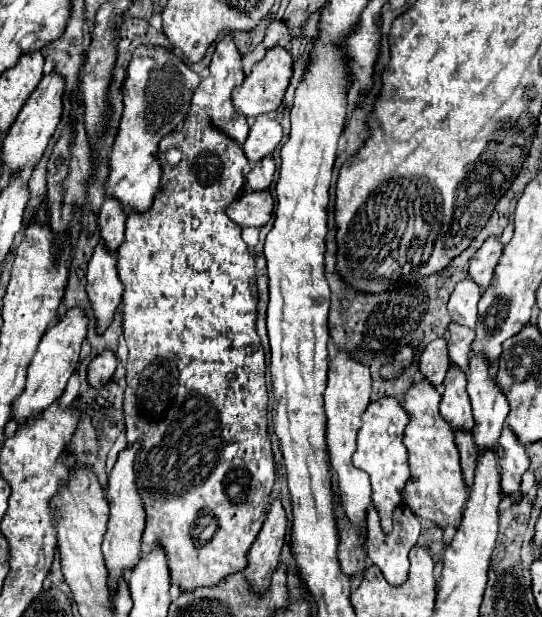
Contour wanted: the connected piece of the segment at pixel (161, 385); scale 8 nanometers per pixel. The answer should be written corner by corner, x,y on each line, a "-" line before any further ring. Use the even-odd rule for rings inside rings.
224,36
218,46
216,52
212,56
210,68
208,68
208,76
203,78
194,92
191,106
182,128
176,130
174,134
166,136
160,142
158,148
158,160
162,166
162,188
158,192
158,196
154,196
154,204
150,210
146,210
144,214
128,214
126,220
126,240
124,244
118,248
118,276
120,282
124,284
124,294
122,294
122,306
124,306
124,338
128,344
128,364
126,364
126,392
124,392
124,424
126,424
126,438
128,438
128,446
132,446
134,442
138,442
142,438
142,446
136,454
134,460
134,472
136,472
136,486
142,498
142,506
146,512
146,530
142,536
144,544
158,544
168,558
168,570
170,570
170,580
172,586
180,588
182,592
194,592
196,588
202,586
216,586
220,584
228,574
240,572
246,568
248,560
246,554
252,546
252,542
256,540
268,504
270,504
270,490
274,484
274,462
272,462
272,448
270,448
270,438
266,434
266,406
268,406
268,390
266,390
266,382
264,382
264,350
260,346
260,338
256,334
256,304
258,304
258,290
256,290
256,262
254,262
254,254
248,250
248,246
244,244
244,240
240,238
240,228
238,224
234,224
228,216
226,216
226,206
234,202
234,198
240,194
240,190
244,188
244,174
248,174
252,168
242,152
242,144
246,140
246,132
248,132
248,124
244,116
238,116
238,112
234,112
232,106
232,90
242,84
244,80
244,72
242,72
242,56
238,54
234,42
230,36
-
170,148
178,148
184,156
182,162
178,166
168,166
164,152
-
194,220
198,220
198,228
194,228
-
236,440
238,442
238,454
232,462
224,460
222,450
224,446

